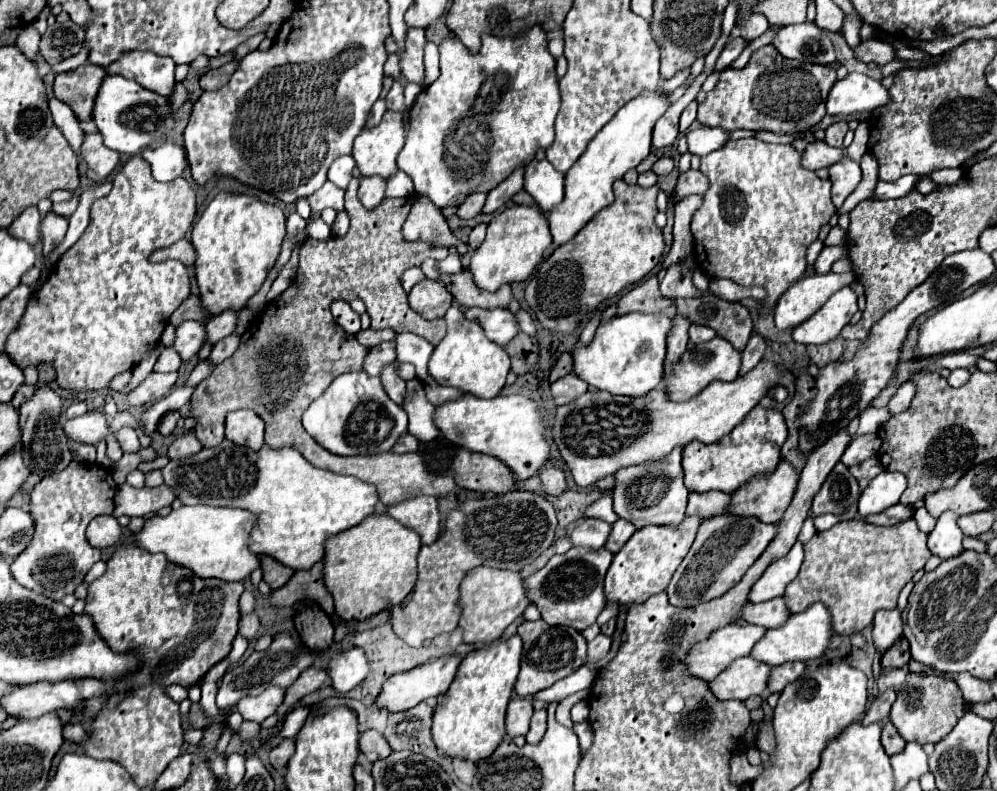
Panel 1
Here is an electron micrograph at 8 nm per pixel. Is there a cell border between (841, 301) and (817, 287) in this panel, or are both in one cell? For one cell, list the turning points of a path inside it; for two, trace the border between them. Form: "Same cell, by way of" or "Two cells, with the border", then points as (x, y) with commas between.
Two cells, with the border (792, 329), (808, 320), (838, 290), (852, 287)

